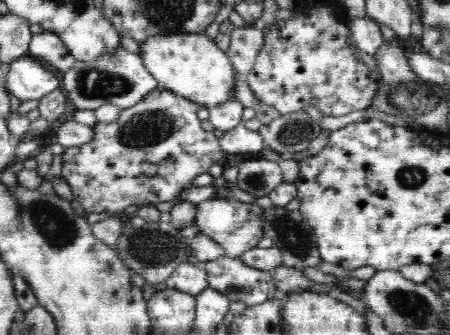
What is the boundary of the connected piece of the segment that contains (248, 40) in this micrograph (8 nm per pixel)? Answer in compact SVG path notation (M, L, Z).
M260 26L236 28L231 32L231 41L226 52L236 72L245 76L255 64L257 55L264 45L264 34Z

